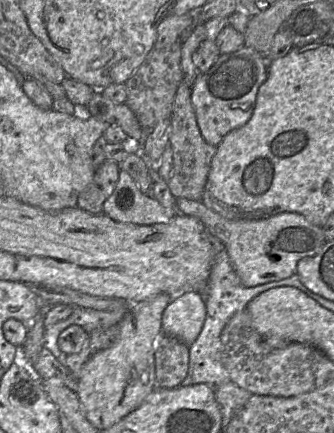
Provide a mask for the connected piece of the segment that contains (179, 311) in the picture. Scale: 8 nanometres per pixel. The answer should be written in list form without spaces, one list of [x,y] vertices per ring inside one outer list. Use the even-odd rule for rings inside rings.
[[[187,292],[173,298],[162,316],[163,333],[176,338],[188,347],[198,338],[206,317],[201,294]]]

